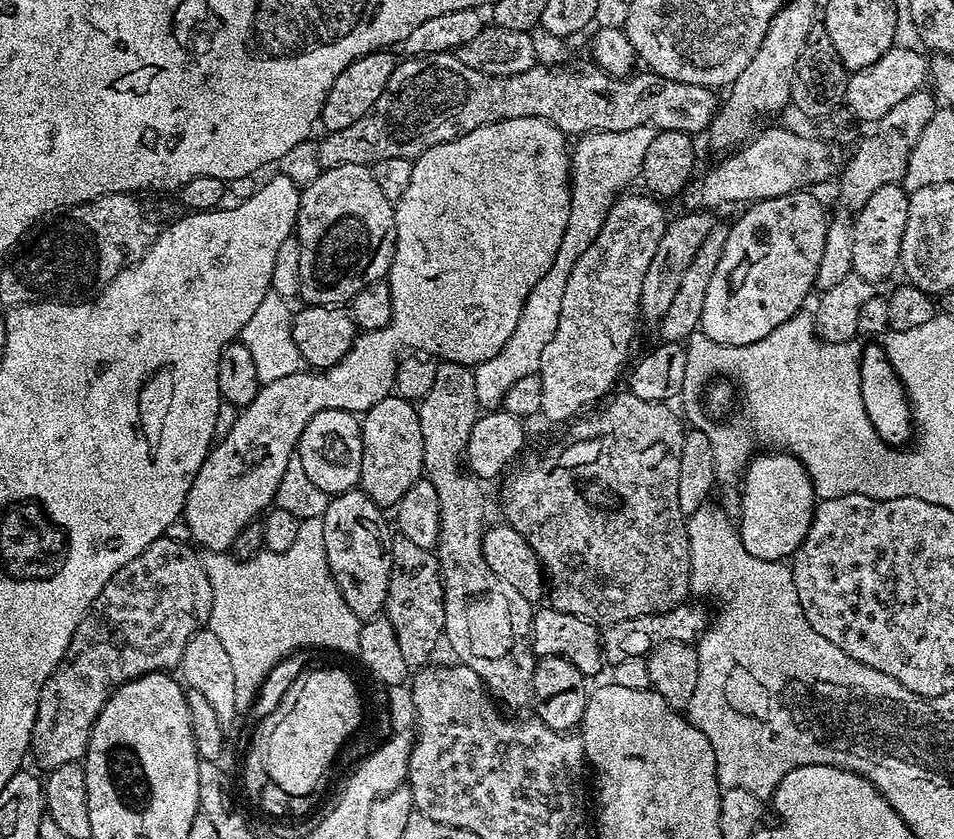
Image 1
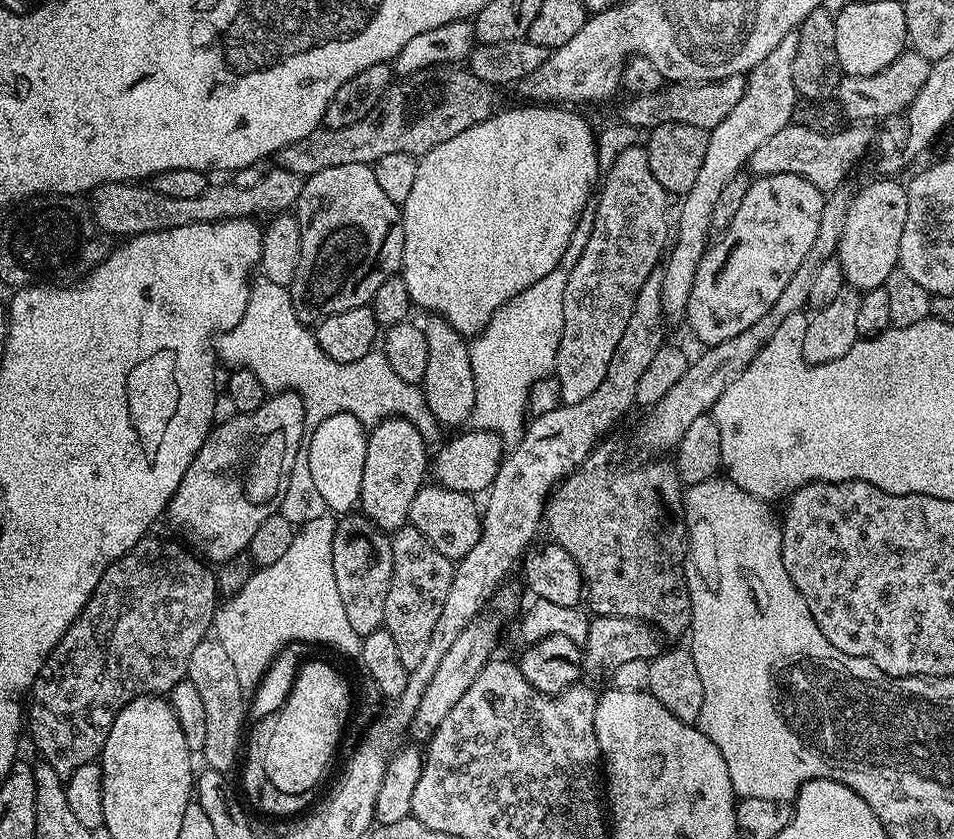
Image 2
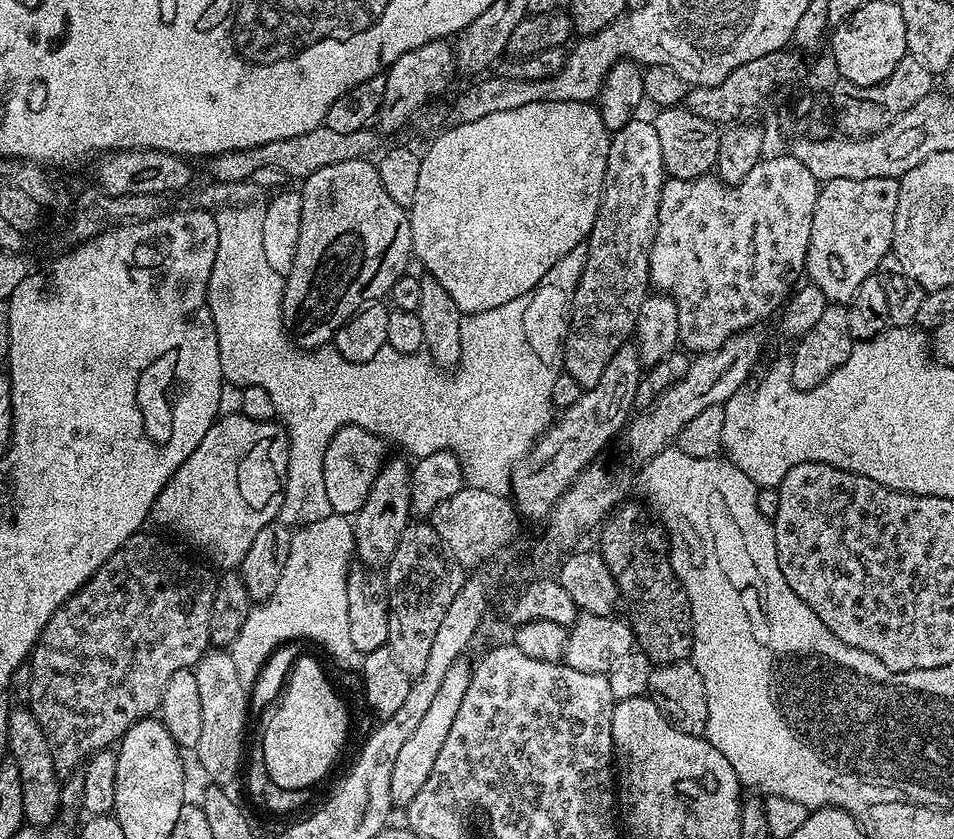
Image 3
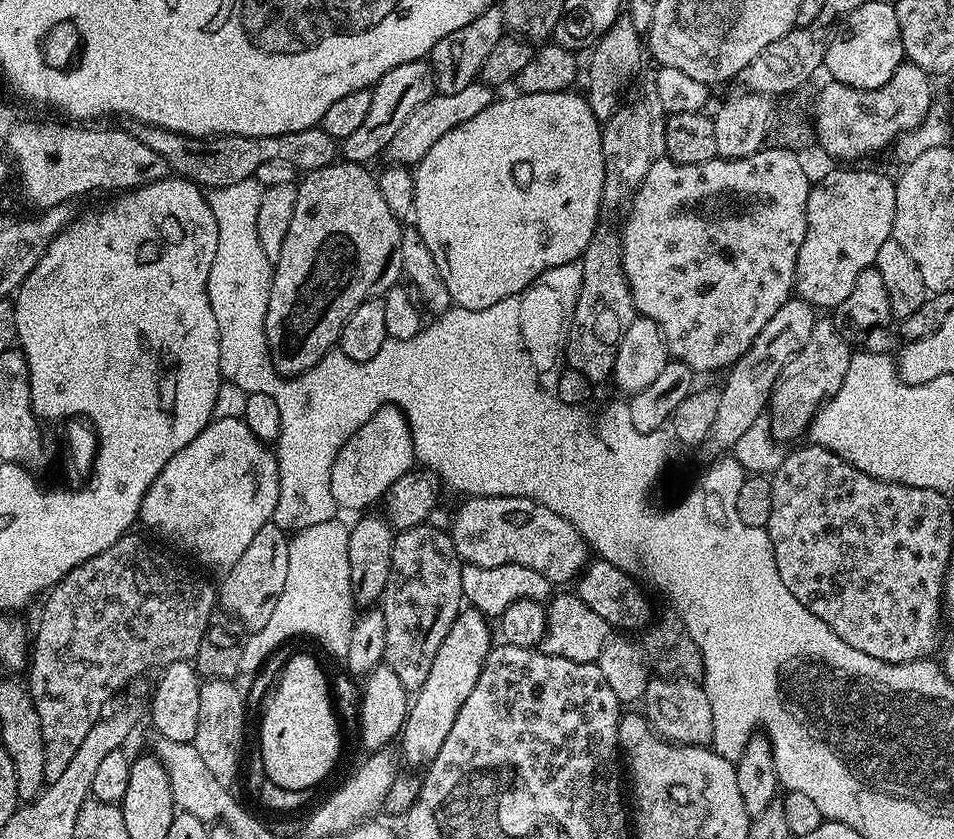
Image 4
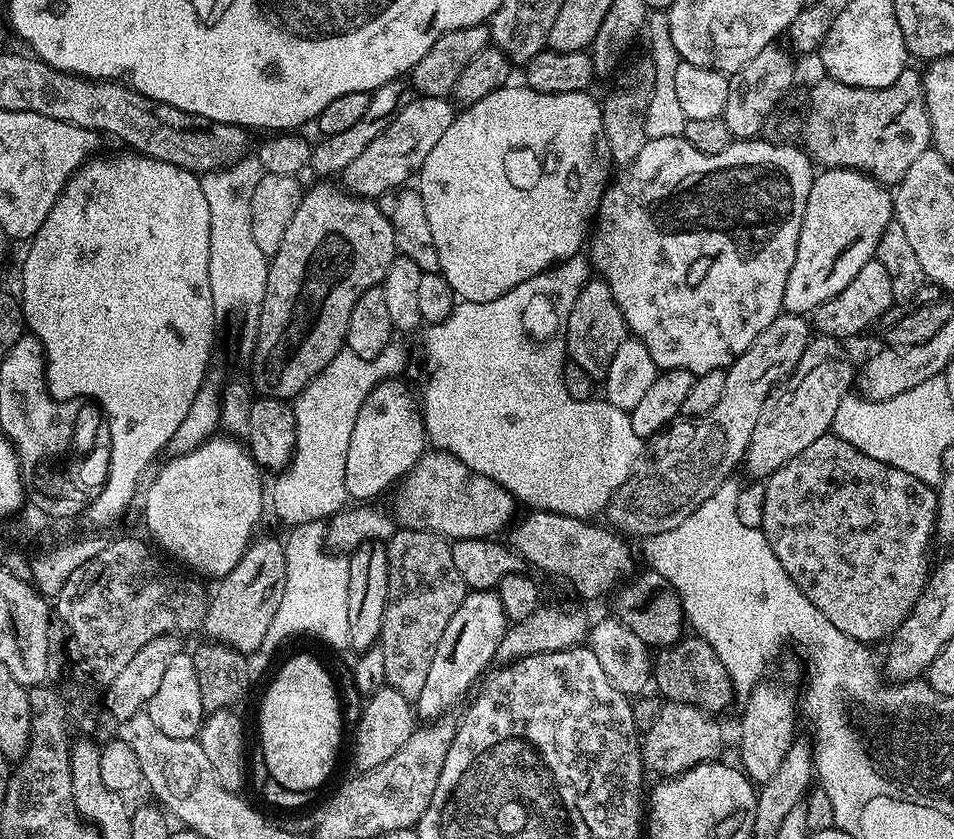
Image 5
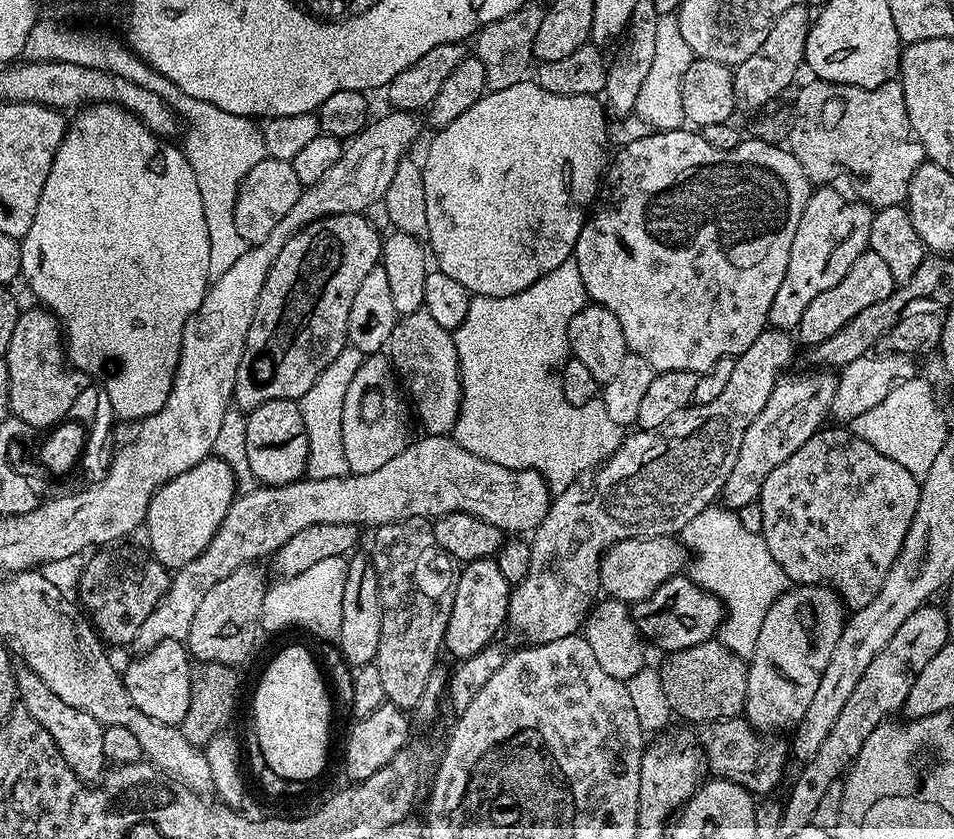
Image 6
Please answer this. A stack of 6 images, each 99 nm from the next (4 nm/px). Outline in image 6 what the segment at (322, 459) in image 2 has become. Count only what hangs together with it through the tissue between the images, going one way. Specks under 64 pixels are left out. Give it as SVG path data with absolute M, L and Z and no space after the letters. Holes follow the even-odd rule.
M368 354L361 359L358 370L344 395L342 406L342 438L340 447L347 471L352 474L370 474L390 462L410 443L408 416L404 404L396 393L398 380L384 354Z

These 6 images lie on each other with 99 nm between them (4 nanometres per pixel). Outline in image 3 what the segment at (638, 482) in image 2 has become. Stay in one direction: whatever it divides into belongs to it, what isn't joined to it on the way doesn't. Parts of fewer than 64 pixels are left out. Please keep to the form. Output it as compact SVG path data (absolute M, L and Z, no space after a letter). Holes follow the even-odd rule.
M624 502L603 521L599 529L600 557L606 562L610 574L616 577L616 590L622 604L628 607L626 619L632 625L634 644L641 652L645 652L653 665L678 664L687 661L692 655L692 611L690 598L682 586L682 582L674 574L670 541L661 525L655 519L644 517L645 509L636 504Z

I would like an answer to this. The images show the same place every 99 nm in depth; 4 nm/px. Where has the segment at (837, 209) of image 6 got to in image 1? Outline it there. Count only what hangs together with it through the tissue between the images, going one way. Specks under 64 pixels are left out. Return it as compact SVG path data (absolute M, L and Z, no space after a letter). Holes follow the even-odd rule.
M887 184L882 190L874 190L874 198L862 206L862 210L855 213L856 224L851 225L854 238L854 266L852 270L862 278L866 278L874 286L879 285L879 280L884 280L892 271L897 271L900 262L900 247L902 234L906 234L906 214L908 213L909 193L900 184Z

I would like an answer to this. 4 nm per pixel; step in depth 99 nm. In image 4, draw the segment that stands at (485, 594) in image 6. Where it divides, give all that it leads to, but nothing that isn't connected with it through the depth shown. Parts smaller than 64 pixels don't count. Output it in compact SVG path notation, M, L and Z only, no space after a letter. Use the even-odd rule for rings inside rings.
M468 606L459 612L456 621L450 626L450 634L438 646L438 654L434 654L434 666L430 666L430 678L415 692L414 699L408 705L408 717L398 737L399 755L414 767L423 769L432 763L433 758L442 750L442 742L450 735L454 727L454 718L458 710L462 710L462 702L470 698L470 690L474 690L478 682L478 674L482 674L482 666L489 652L494 647L494 628L489 617L478 609Z

